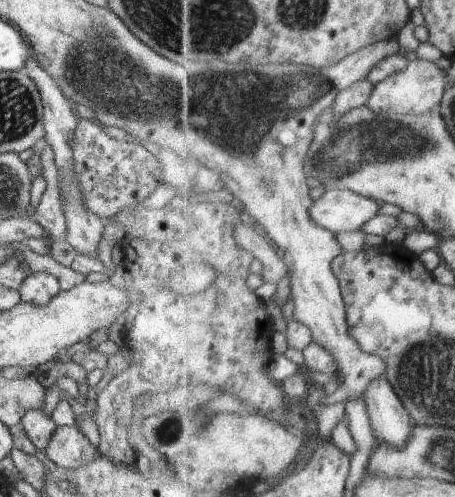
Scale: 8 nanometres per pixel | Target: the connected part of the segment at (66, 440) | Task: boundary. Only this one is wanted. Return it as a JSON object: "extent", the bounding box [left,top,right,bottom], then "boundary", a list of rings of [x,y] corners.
{"extent":[43,426,101,469],"boundary":[[[56,426],[43,449],[46,457],[58,468],[76,469],[101,457],[77,426]]]}

